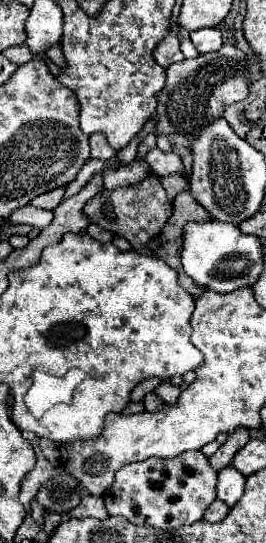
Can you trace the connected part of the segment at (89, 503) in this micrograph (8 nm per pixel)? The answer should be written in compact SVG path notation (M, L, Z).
M84 496L82 502L70 512L72 518L108 518L106 506L104 506L104 498L102 496Z

